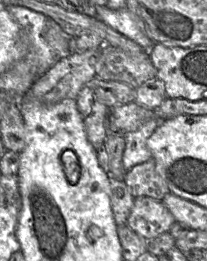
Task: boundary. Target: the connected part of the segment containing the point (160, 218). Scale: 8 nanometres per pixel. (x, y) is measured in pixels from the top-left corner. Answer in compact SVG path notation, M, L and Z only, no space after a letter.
M148 196L135 197L127 225L147 240L169 231L176 223L162 200Z

